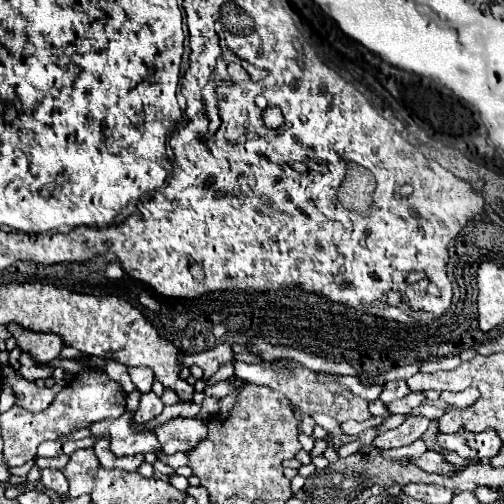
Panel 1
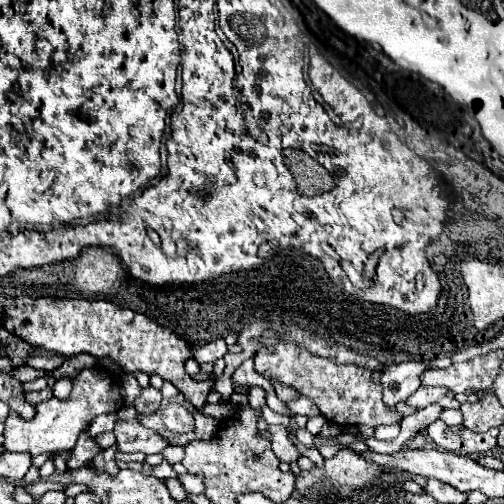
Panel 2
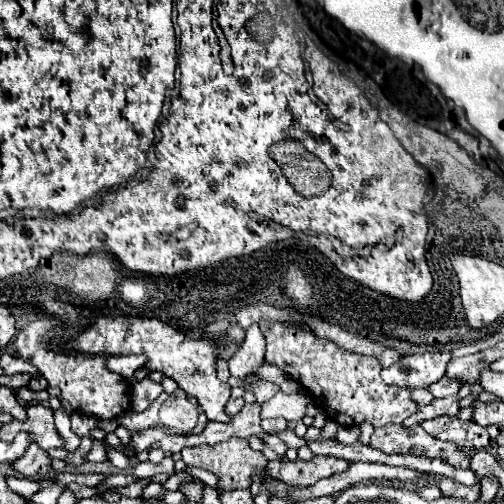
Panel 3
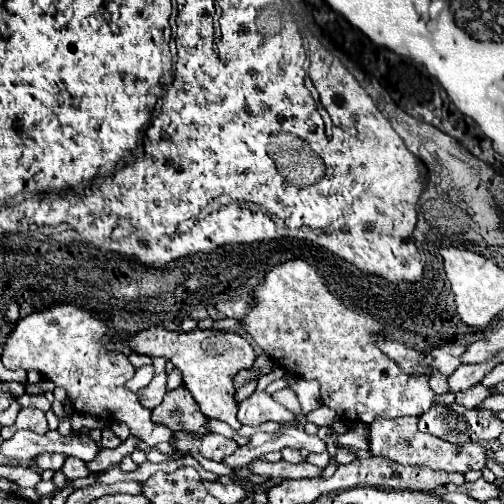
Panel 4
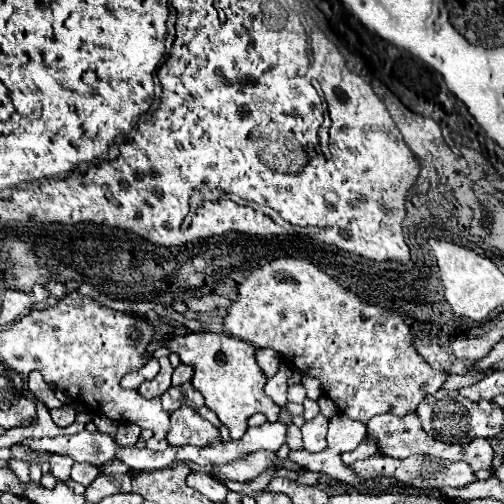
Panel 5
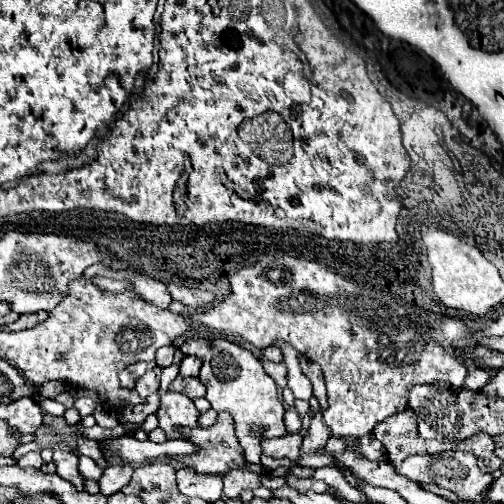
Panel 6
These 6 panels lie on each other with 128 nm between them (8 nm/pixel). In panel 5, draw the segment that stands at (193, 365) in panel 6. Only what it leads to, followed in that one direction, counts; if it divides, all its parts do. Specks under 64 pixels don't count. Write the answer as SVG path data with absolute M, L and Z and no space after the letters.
M180 364L180 366L174 370L174 376L172 376L172 384L190 382L190 380L192 380L192 372L194 372L194 368L192 368L192 366L188 366L188 364Z

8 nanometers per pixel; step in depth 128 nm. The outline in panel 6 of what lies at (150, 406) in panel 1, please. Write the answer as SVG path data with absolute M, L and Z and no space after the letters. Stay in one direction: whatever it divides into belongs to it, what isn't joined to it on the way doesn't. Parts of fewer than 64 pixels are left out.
M156 366L154 370L146 372L146 374L136 382L134 390L138 392L138 396L140 396L140 398L146 398L146 396L150 396L150 394L158 392L158 388L160 388L160 372L162 372L162 368L158 368L158 366Z

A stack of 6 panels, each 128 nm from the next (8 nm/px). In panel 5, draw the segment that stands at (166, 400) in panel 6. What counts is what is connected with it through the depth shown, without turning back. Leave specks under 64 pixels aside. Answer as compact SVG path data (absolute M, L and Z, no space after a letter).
M184 404L170 414L170 430L166 434L166 440L172 446L204 446L212 444L212 440L220 440L220 432L194 408Z

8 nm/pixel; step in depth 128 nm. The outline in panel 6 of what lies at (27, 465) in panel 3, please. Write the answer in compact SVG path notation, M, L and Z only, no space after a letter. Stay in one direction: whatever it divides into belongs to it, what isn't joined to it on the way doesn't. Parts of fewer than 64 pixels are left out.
M56 450L54 452L54 462L56 462L56 474L62 476L64 480L72 482L78 490L84 490L84 476L78 472L78 456L74 452L64 452Z

